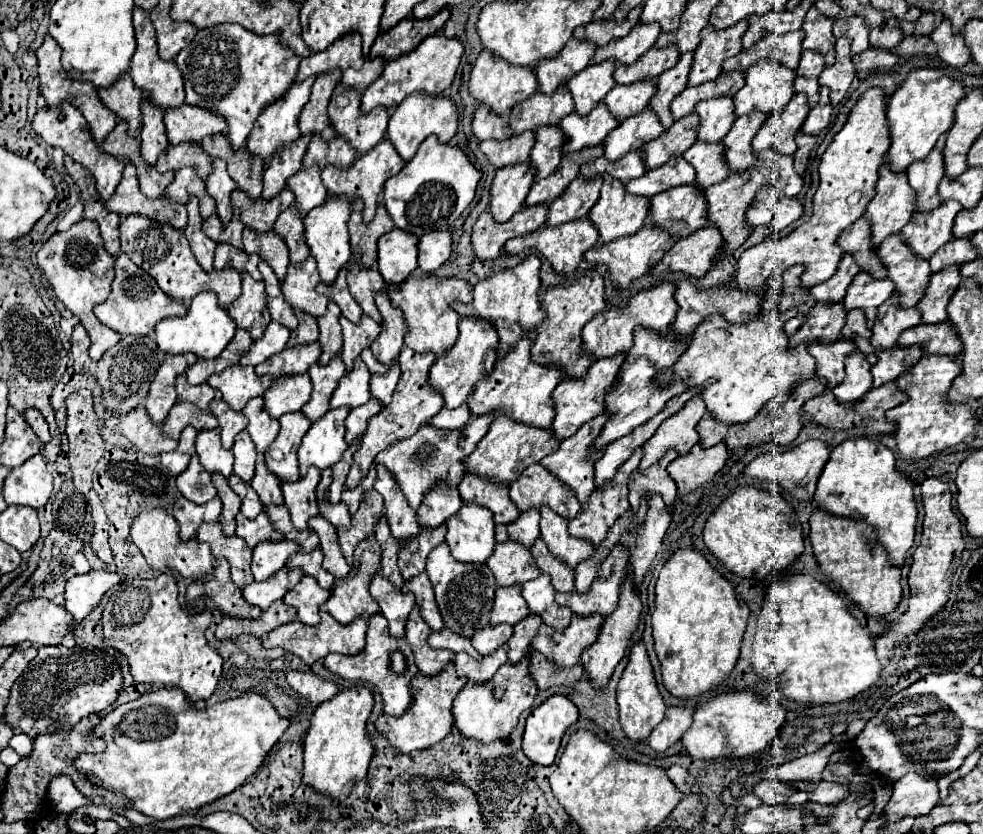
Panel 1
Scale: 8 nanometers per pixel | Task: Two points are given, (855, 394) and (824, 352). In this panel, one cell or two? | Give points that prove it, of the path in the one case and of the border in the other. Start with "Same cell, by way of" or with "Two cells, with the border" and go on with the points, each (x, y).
Two cells, with the border (832, 390), (836, 388), (836, 385), (839, 385), (844, 380), (845, 360), (847, 359), (848, 353), (857, 350)

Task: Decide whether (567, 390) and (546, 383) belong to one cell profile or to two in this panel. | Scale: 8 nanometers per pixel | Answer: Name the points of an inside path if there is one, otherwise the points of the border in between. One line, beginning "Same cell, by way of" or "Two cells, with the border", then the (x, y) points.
Two cells, with the border (551, 429), (555, 417), (552, 393), (564, 375)

